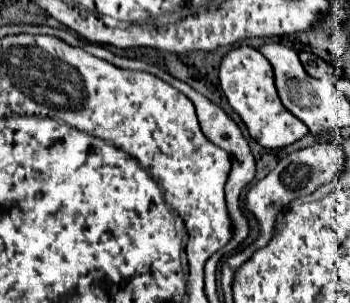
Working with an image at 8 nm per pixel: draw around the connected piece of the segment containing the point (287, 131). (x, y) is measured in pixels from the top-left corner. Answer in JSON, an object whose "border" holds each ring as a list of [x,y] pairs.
{"border":[[[243,45],[243,47],[229,51],[221,61],[219,79],[221,79],[221,89],[223,89],[229,105],[235,109],[235,113],[247,125],[249,135],[259,145],[263,145],[267,149],[281,149],[281,147],[287,147],[287,145],[299,141],[301,137],[305,137],[309,133],[307,125],[283,107],[279,95],[277,95],[277,89],[275,89],[273,67],[257,49]]]}

